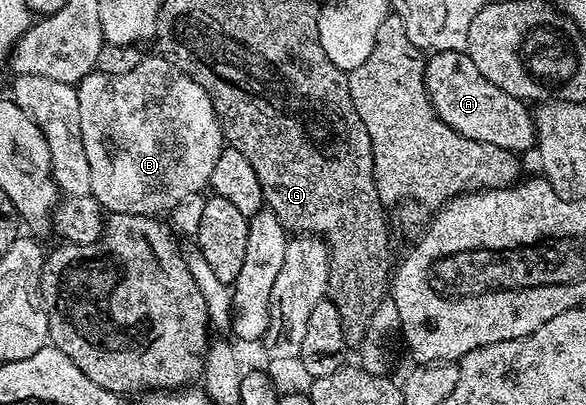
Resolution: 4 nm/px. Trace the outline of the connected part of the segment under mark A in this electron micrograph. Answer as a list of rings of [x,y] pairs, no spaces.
[[[467,50],[429,54],[424,65],[424,84],[440,120],[450,129],[462,133],[462,137],[486,141],[517,153],[533,150],[536,124],[529,104],[486,81],[486,77],[478,73],[474,61],[470,61]]]

